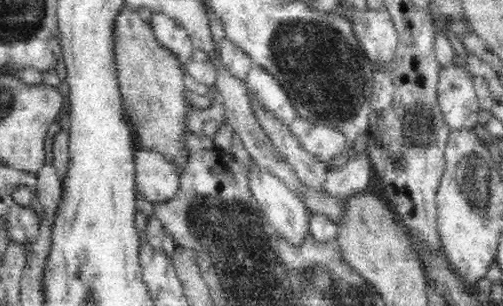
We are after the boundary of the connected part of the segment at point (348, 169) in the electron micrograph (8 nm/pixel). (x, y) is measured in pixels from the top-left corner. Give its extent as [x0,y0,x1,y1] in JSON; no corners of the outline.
[321,153,371,200]

